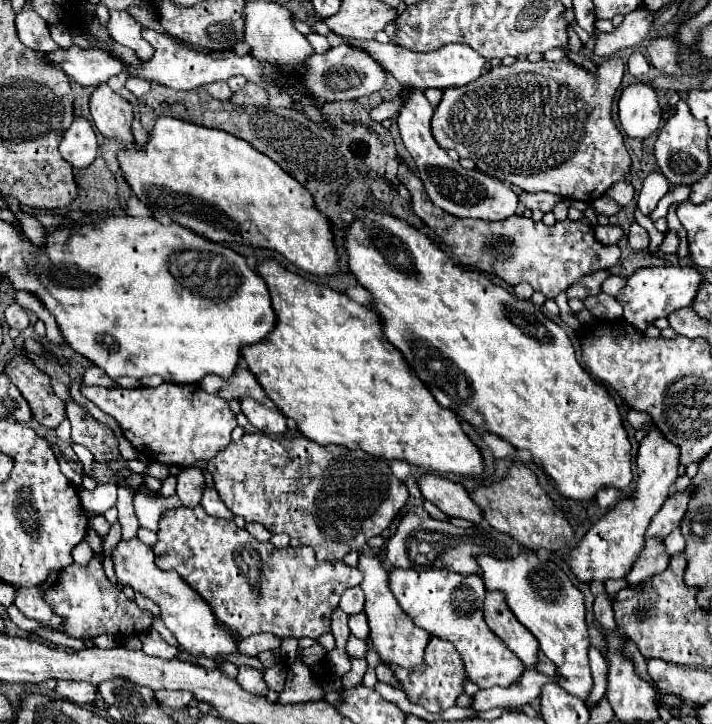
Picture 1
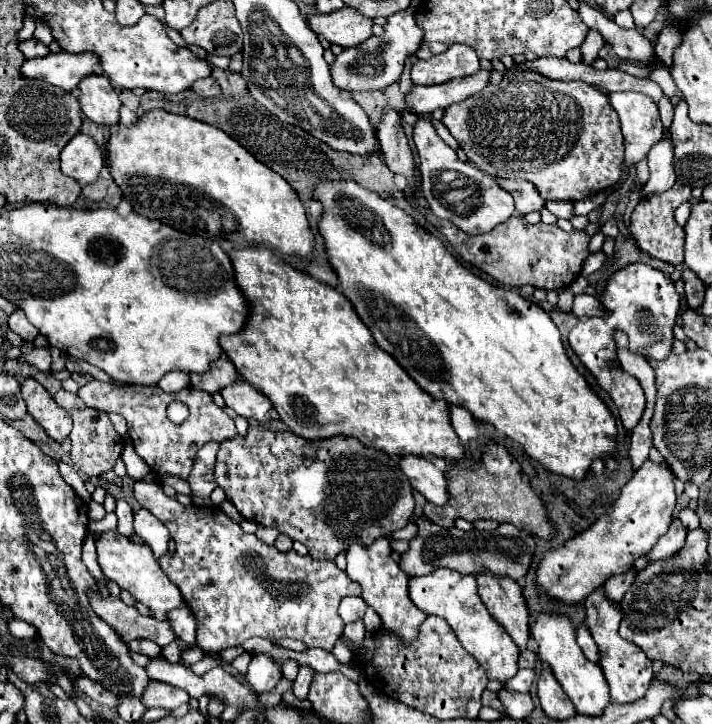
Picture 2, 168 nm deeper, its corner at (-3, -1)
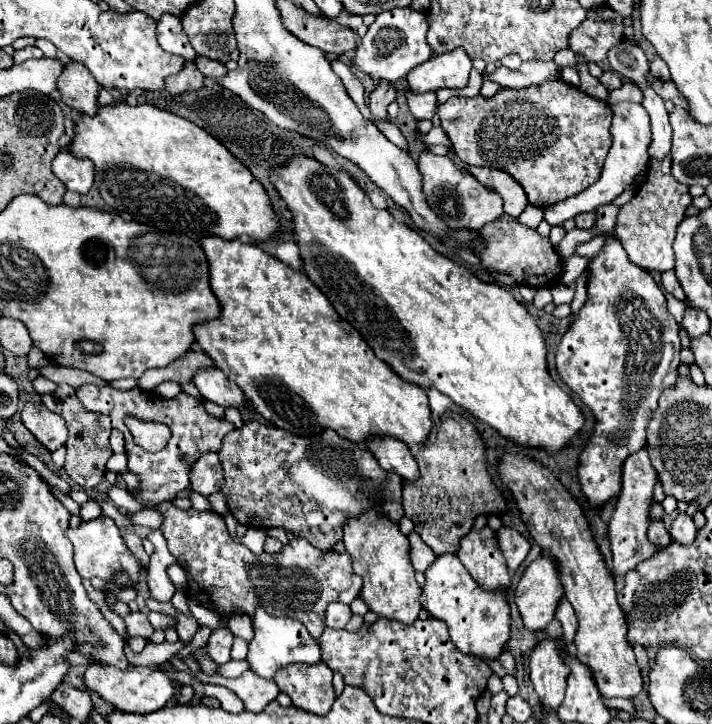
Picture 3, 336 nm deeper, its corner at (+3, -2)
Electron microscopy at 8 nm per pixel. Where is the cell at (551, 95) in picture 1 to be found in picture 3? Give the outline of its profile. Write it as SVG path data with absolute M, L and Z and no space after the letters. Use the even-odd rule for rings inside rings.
M548 79L540 85L526 89L504 89L496 97L450 97L436 109L442 129L452 141L454 153L468 165L488 165L492 169L508 171L526 191L528 201L534 207L550 207L572 195L578 195L586 187L598 181L604 159L610 149L610 123L612 109L606 101L594 99L576 87L570 87L562 79Z

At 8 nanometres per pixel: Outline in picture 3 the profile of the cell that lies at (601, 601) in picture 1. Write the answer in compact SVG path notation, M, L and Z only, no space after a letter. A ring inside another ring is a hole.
M640 449L636 451L634 455L630 455L624 463L624 469L622 469L622 495L616 503L616 509L614 509L614 515L612 515L612 521L608 525L608 535L610 535L610 543L612 543L612 563L614 563L614 569L612 569L612 575L616 579L622 579L630 569L634 569L638 563L650 559L658 549L664 549L664 547L656 547L648 541L648 535L646 535L646 529L650 525L650 519L648 519L648 507L652 505L652 499L654 499L654 485L658 481L658 475L648 459L648 451L646 449Z

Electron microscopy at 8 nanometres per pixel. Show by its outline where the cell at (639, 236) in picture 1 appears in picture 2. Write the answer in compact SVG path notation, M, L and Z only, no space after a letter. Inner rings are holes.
M676 182L668 192L658 194L658 196L652 196L648 200L642 200L634 208L634 212L630 216L630 222L632 222L630 228L632 228L632 234L638 240L638 246L646 254L650 254L654 258L660 258L664 262L670 262L670 264L682 264L684 262L684 230L676 224L674 210L682 202L690 200L690 190L692 190L690 186L686 186L682 182Z

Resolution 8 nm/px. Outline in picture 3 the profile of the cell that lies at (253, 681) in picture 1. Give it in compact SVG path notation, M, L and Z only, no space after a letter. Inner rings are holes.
M256 607L256 615L252 617L252 627L254 627L254 637L250 641L248 663L250 663L250 669L260 677L272 679L278 669L290 663L314 665L314 663L320 663L322 659L316 639L312 639L312 635L308 635L308 631L304 631L304 627L294 619L278 619L268 615L262 607Z

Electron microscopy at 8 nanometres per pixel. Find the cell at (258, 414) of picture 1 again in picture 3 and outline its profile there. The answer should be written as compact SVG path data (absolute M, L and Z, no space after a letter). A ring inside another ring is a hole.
M204 367L196 371L196 375L192 377L192 383L198 387L202 397L206 397L216 405L240 409L246 401L240 387L230 379L226 379L226 375L218 367Z

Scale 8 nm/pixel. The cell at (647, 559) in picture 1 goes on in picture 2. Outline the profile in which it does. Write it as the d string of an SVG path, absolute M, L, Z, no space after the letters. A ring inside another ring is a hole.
M674 518L668 532L658 540L658 544L648 552L648 560L662 560L662 558L670 558L674 556L682 546L684 546L684 538L686 538L686 530L682 528L680 520Z

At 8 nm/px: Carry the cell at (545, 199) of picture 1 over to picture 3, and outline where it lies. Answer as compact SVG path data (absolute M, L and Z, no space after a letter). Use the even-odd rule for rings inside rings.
M466 165L466 169L488 189L494 189L502 201L504 201L504 213L510 217L520 217L520 213L526 209L528 199L524 195L524 189L516 179L512 179L508 173L500 169L490 169L490 167L474 167Z

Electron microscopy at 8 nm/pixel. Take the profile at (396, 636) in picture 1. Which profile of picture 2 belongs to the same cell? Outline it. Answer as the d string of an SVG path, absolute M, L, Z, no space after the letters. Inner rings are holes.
M378 538L370 546L360 546L352 544L346 552L348 560L348 576L362 586L362 598L370 608L376 610L376 614L382 620L382 626L396 634L402 644L410 644L418 638L418 630L422 622L426 620L426 614L418 610L412 600L408 598L408 574L398 570L398 564L390 558L390 540L388 538Z

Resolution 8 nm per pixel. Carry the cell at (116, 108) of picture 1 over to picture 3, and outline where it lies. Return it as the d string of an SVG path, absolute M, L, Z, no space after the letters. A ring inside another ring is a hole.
M68 61L62 69L62 75L56 81L62 101L86 115L96 115L96 97L98 97L98 83L92 73L76 61Z

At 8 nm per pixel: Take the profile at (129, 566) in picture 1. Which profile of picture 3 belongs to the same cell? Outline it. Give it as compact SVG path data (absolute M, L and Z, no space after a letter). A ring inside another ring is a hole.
M100 515L100 519L82 521L78 527L68 527L66 535L74 545L74 565L76 565L82 579L100 577L104 581L110 581L118 571L126 571L132 579L132 587L136 585L142 563L128 551L118 527L114 525L114 521L110 517Z

